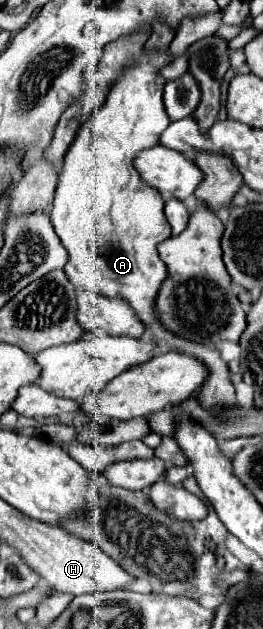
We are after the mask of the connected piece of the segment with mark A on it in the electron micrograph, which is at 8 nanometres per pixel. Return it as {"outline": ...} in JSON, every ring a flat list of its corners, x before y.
{"outline":[[170,48,166,50,142,50,140,58,134,64,128,64,120,70,120,74,108,84,106,100,100,104,100,108,88,118,76,132,76,138,72,146,68,148,60,172,60,182,56,188,54,196,54,208,52,208,52,224,62,240,62,246,68,250,68,262,64,266,64,272,68,280,72,282,74,288,78,290,90,290,96,292,104,298,120,298,130,304,130,308,136,312,138,320,144,322,156,340,166,342,172,350,178,350,186,356,192,356,200,360,206,370,208,378,204,384,198,388,194,396,206,406,208,410,212,408,234,408,236,402,236,392,234,384,230,382,230,370,226,362,220,358,220,352,216,348,206,348,202,344,194,344,190,340,182,340,176,334,168,332,160,322,158,322,158,310,156,310,156,298,158,292,166,280,166,264,158,258,156,246,170,238,170,224,162,212,164,202,162,198,154,192,154,188,144,186,138,172,132,166,132,158,136,152,142,148,150,148,158,144,158,132,170,124,170,118,166,116,164,104,162,104,162,94,164,94,164,84,166,80,160,76,160,68,172,64,176,58,172,56]]}

